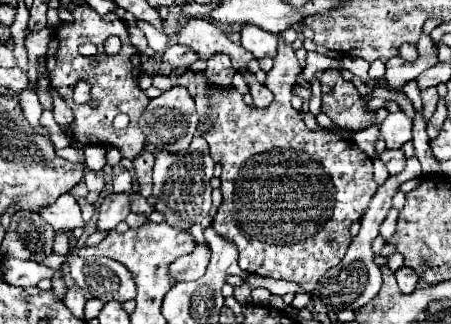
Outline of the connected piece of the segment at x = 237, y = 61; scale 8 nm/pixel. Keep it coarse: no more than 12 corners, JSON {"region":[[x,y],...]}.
{"region":[[190,20],[178,44],[208,60],[224,52],[234,68],[254,56],[208,20]]}

